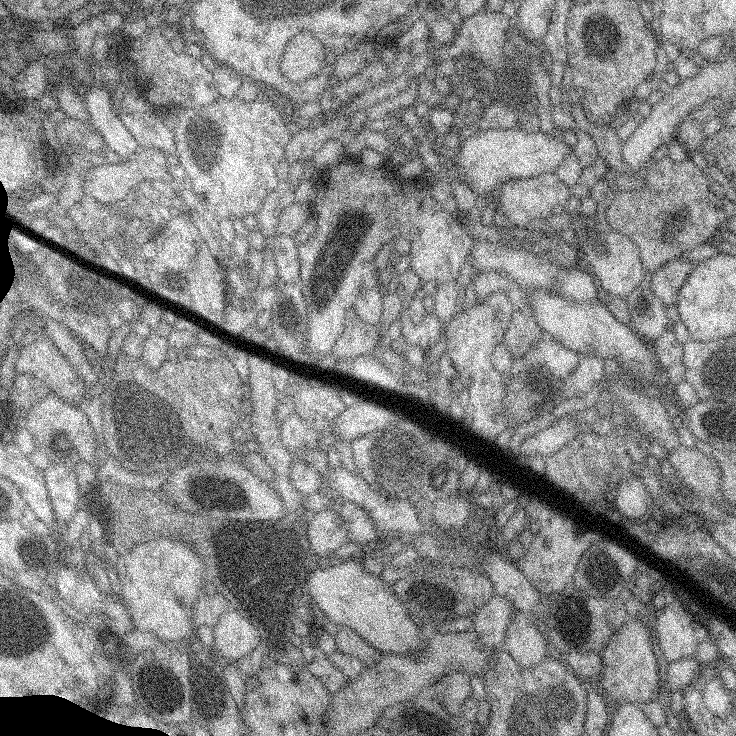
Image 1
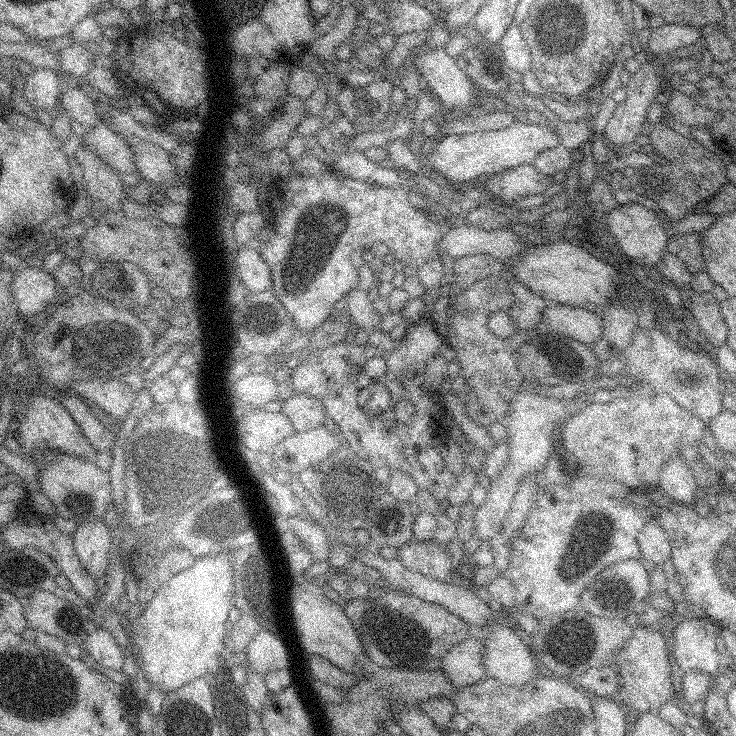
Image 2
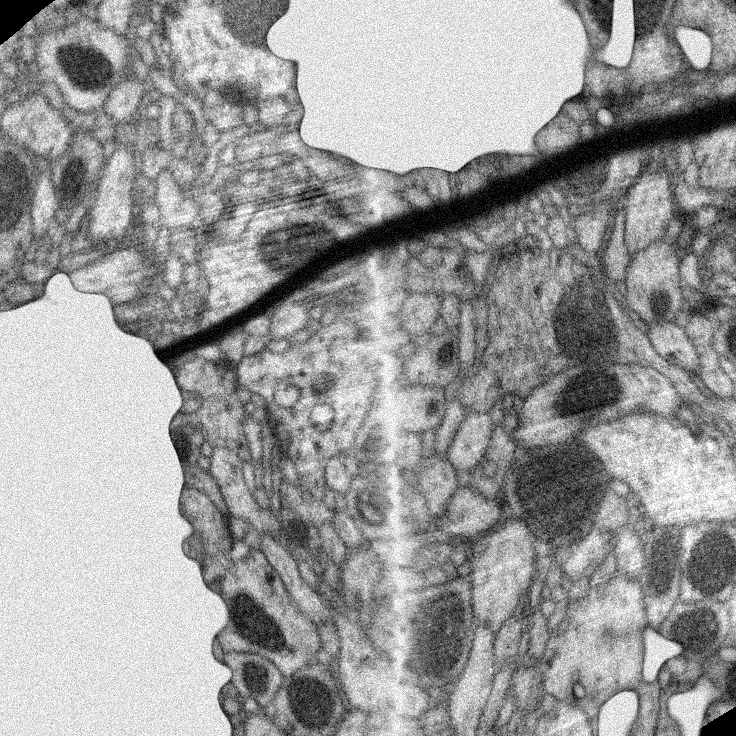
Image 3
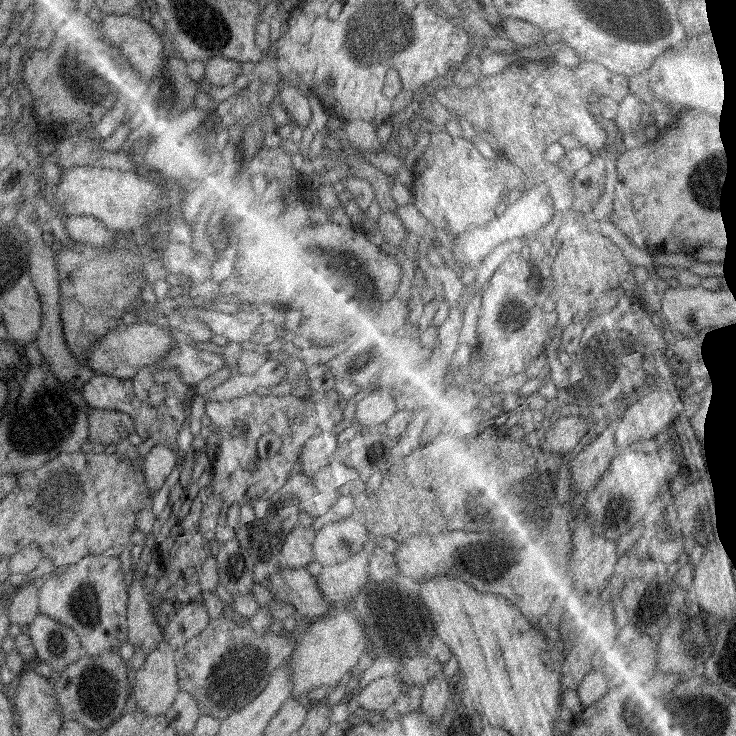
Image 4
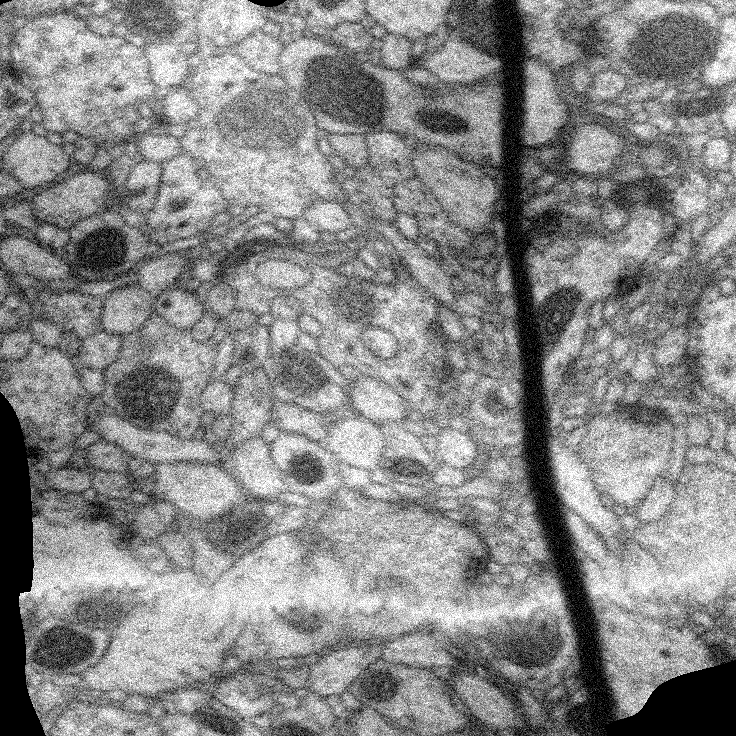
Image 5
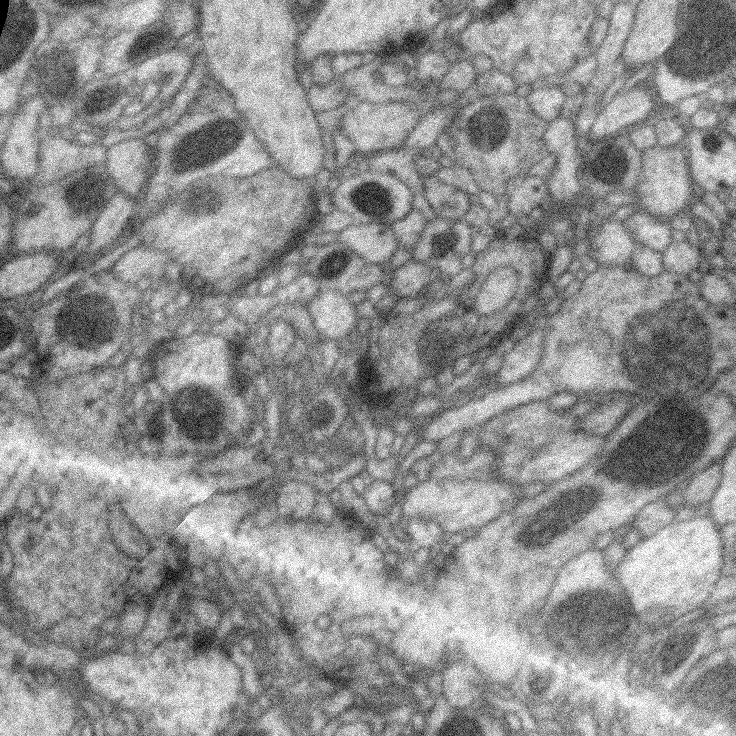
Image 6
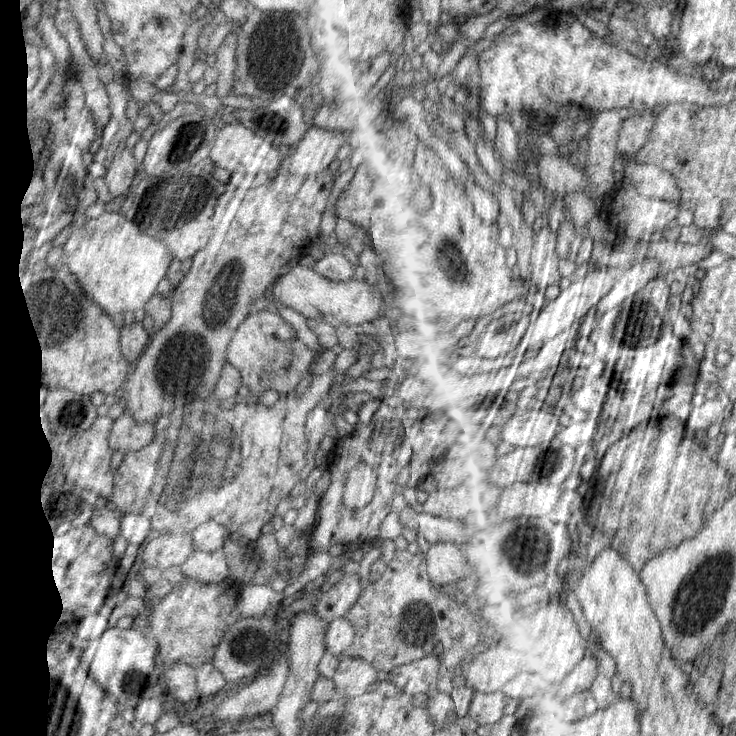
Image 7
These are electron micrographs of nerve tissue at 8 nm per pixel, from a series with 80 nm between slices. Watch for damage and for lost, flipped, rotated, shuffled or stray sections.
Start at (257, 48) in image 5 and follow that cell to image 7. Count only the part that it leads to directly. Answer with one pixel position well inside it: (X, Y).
(126, 436)

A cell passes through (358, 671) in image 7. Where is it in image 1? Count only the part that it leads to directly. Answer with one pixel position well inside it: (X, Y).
(491, 621)

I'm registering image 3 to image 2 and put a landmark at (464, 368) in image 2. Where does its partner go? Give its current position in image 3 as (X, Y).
(237, 411)

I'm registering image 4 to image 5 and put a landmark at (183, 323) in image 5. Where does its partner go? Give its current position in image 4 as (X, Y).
(196, 629)

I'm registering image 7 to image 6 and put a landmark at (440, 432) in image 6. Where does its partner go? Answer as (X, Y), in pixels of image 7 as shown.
(342, 369)

